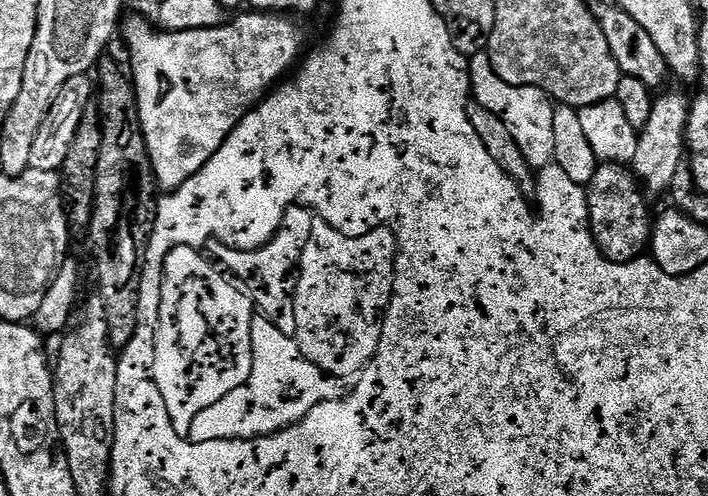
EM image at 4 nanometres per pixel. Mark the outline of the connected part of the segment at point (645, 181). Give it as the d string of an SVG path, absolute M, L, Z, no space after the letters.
M676 92L670 93L669 96L657 95L653 99L649 121L638 135L638 150L630 165L637 181L649 193L650 191L667 193L678 166L685 163L689 107L689 97L679 96Z

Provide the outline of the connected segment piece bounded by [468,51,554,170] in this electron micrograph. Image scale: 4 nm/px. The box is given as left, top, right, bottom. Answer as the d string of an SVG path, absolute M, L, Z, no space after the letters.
M487 51L479 52L468 61L470 96L473 101L496 114L503 125L510 130L511 137L518 144L526 162L534 170L543 170L554 161L554 101L534 86L510 86L494 74Z

